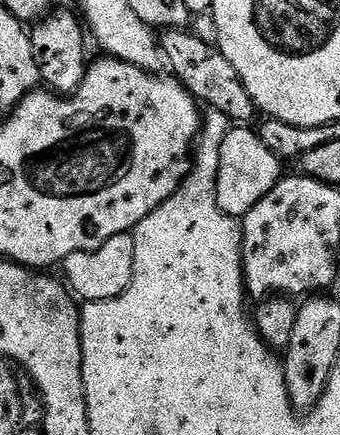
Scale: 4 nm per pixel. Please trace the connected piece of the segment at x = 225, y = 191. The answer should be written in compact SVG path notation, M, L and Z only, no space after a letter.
M247 126L232 127L219 147L219 169L215 175L217 206L221 206L227 216L246 216L249 210L253 210L253 206L257 206L257 202L261 202L261 198L265 198L265 194L278 186L285 175L283 168L284 161L276 158L269 146L261 142L258 131Z

